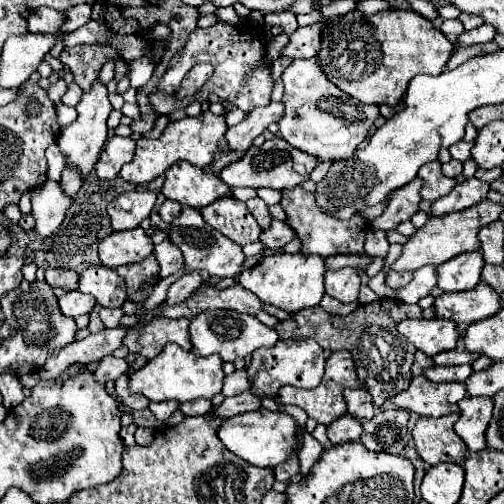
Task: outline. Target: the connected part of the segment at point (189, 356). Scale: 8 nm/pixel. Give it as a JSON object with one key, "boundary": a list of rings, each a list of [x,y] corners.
{"boundary":[[[177,344],[165,346],[161,354],[157,354],[153,360],[149,360],[143,368],[133,372],[129,376],[129,390],[143,394],[149,402],[163,402],[163,400],[195,400],[195,398],[213,398],[215,394],[221,392],[223,386],[223,360],[219,354],[199,358],[193,352],[181,350]]]}

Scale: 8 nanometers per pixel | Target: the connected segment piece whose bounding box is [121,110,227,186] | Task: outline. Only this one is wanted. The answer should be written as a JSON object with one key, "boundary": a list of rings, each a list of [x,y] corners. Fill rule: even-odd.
{"boundary":[[[209,110],[207,112],[201,112],[199,116],[191,118],[191,116],[185,116],[181,120],[175,120],[175,122],[169,122],[167,128],[163,130],[163,134],[155,140],[145,140],[145,138],[139,138],[137,140],[137,150],[135,150],[135,158],[125,164],[121,168],[121,176],[123,180],[131,182],[131,184],[147,184],[151,182],[153,178],[157,176],[163,176],[165,170],[179,162],[179,160],[187,160],[191,162],[193,166],[199,166],[199,168],[205,168],[211,164],[213,160],[213,154],[217,150],[225,150],[227,148],[227,142],[225,142],[225,132],[227,132],[227,124],[225,124],[225,116],[215,116],[211,114]]]}

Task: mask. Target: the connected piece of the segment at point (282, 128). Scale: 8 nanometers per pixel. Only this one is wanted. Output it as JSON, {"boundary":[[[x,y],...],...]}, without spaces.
{"boundary":[[[317,58],[293,60],[283,72],[283,118],[279,120],[279,132],[285,142],[293,148],[317,158],[319,162],[335,162],[337,158],[349,158],[355,154],[357,146],[365,140],[369,128],[379,118],[377,106],[367,106],[349,98],[323,74]]]}

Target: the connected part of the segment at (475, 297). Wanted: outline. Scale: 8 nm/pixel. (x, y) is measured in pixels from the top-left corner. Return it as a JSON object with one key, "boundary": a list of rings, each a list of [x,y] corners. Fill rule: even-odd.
{"boundary":[[[479,282],[473,290],[467,292],[441,294],[435,298],[433,306],[437,318],[453,320],[457,324],[471,324],[497,314],[501,310],[501,296],[485,282]]]}

